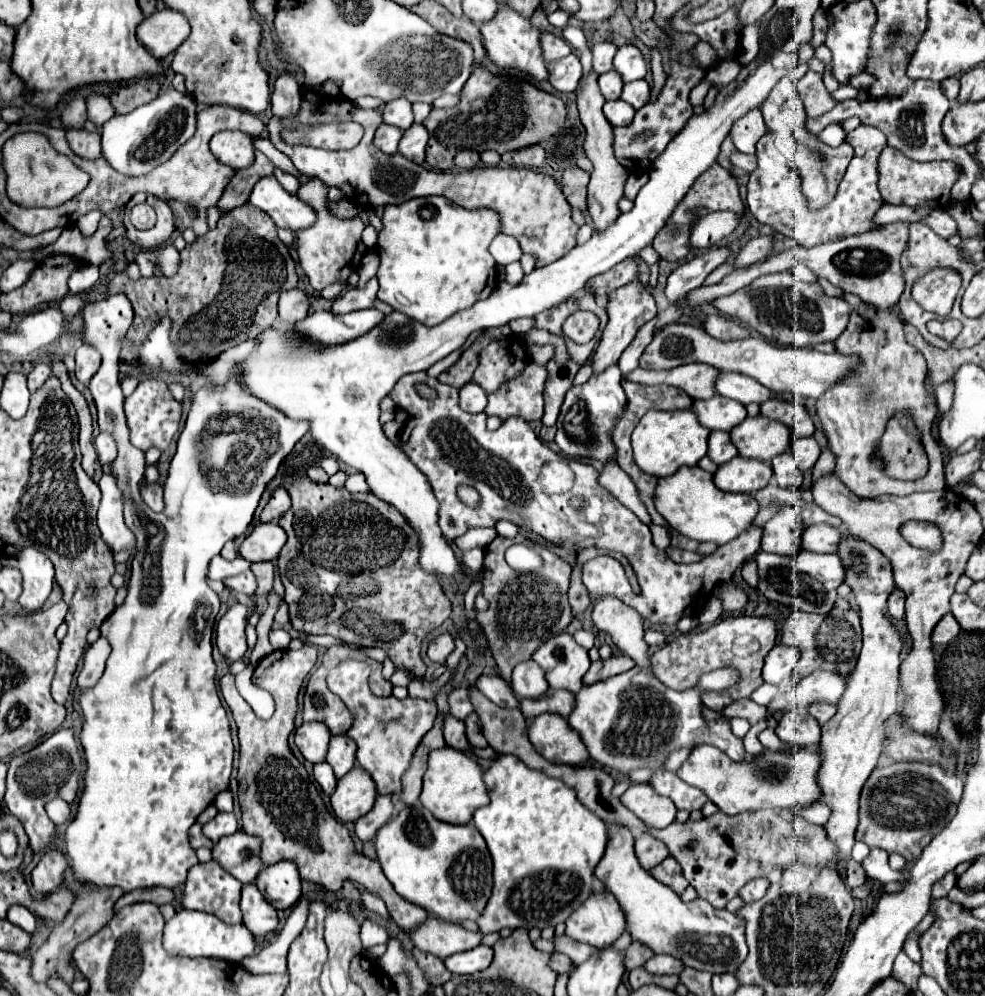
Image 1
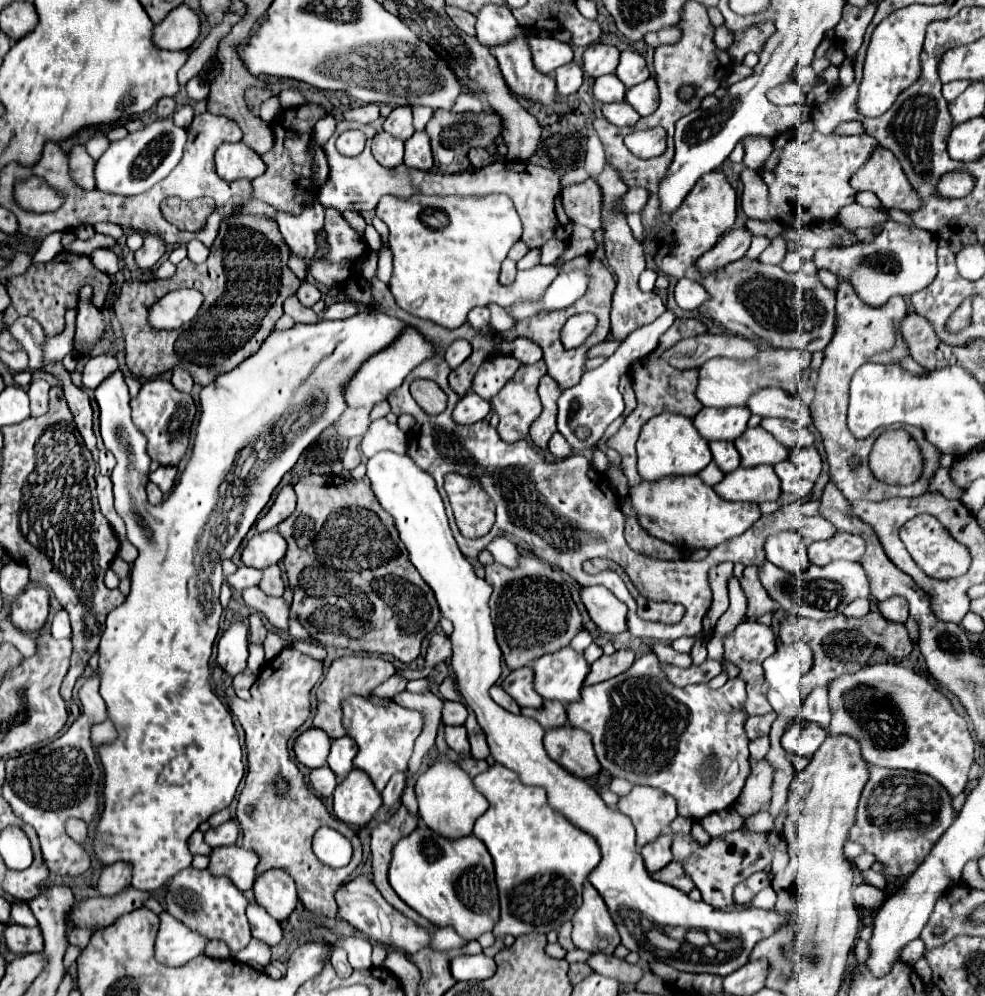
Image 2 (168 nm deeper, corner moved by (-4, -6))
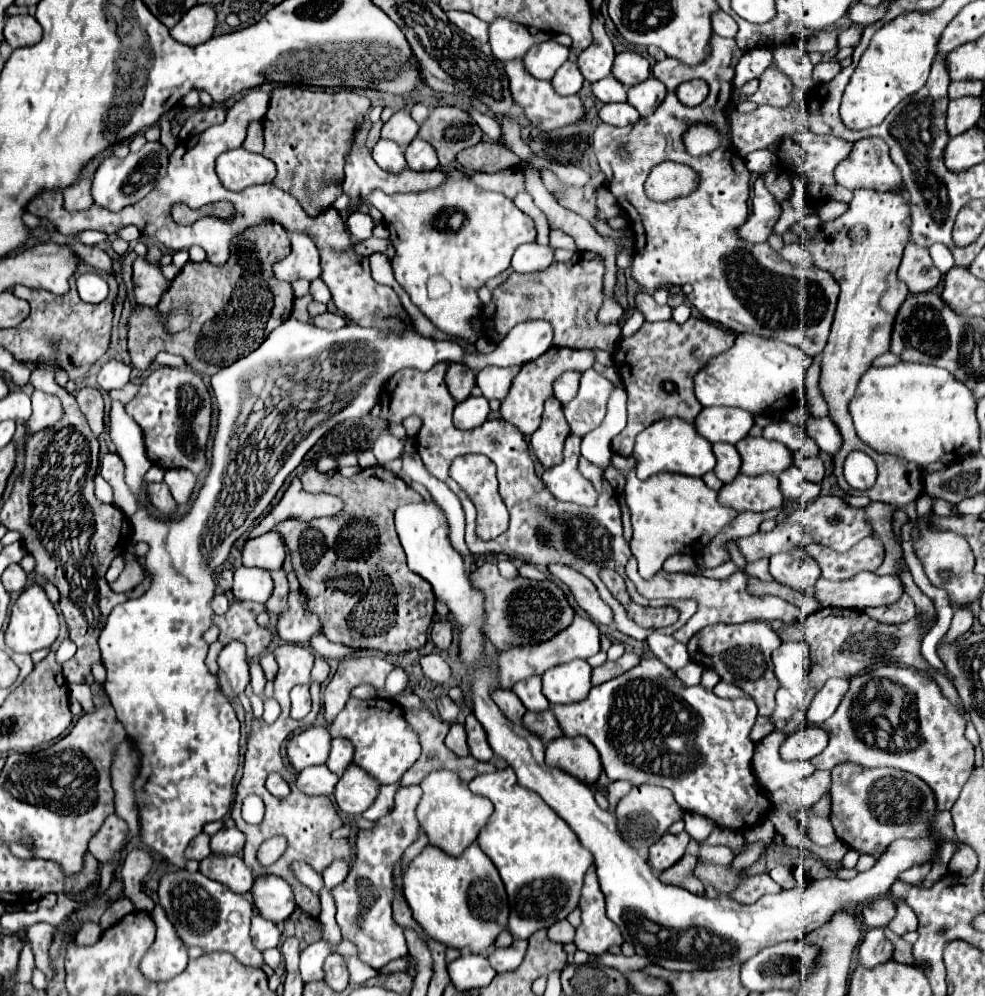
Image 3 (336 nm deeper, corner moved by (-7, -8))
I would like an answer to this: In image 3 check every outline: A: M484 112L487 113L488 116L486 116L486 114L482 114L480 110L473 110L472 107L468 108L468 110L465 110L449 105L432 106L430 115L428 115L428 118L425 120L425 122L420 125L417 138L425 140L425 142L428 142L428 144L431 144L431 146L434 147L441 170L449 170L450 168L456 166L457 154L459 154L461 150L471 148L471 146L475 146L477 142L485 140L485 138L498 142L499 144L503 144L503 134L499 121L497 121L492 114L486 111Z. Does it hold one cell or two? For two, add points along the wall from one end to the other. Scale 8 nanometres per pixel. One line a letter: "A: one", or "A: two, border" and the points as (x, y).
A: two, border (468, 110), (476, 124), (484, 138)

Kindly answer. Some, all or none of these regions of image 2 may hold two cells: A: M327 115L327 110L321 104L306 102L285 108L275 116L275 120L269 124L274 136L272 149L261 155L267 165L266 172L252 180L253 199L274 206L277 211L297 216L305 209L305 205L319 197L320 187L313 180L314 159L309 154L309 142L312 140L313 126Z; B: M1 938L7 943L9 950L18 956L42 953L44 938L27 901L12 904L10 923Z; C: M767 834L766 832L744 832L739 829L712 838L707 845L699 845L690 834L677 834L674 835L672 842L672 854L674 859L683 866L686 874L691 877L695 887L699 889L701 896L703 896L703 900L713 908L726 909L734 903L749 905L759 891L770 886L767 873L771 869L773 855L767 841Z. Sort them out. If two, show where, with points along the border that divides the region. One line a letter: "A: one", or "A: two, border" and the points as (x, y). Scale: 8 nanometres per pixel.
A: one
B: two, border (10, 923), (14, 922), (26, 926), (37, 925)
C: two, border (767, 871), (754, 871), (741, 881), (732, 891), (734, 902)

